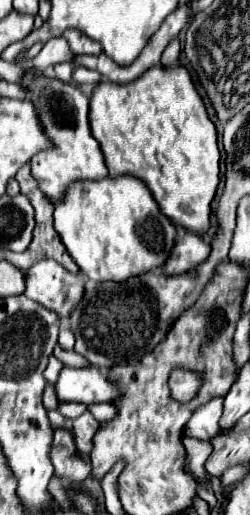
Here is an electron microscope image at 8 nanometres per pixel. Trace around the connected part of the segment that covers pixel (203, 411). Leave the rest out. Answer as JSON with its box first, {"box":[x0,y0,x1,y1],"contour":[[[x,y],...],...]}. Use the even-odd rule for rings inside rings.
{"box":[185,397,223,441],"contour":[[[221,397],[207,401],[205,405],[201,405],[193,413],[191,421],[185,425],[185,435],[209,441],[213,435],[219,433],[217,421],[221,419],[221,413],[223,413],[223,399]]]}

